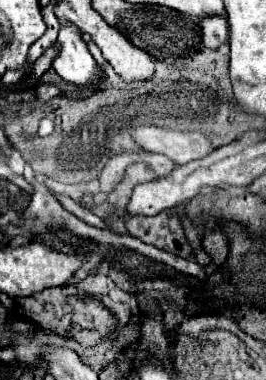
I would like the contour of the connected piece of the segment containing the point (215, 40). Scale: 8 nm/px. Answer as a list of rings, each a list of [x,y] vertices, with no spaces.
[[[206,18],[202,20],[202,40],[204,46],[228,52],[230,38],[228,38],[228,22],[226,18]]]

